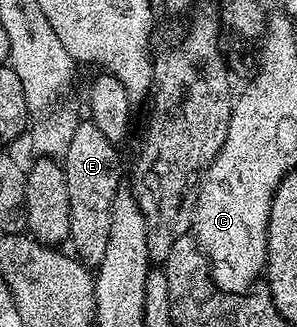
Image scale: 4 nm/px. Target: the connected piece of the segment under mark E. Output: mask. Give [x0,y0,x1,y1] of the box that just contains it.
[62,118,121,269]

